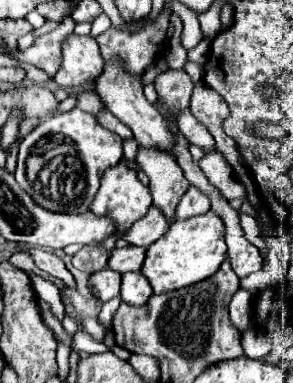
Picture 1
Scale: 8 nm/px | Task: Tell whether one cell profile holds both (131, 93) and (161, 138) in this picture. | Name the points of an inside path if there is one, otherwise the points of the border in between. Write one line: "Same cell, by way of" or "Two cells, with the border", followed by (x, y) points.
Same cell, by way of (124, 105)

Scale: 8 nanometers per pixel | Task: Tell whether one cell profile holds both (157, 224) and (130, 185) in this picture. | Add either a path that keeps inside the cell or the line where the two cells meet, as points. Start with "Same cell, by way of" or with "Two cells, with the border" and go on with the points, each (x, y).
Two cells, with the border (121, 238), (124, 235), (124, 232), (127, 232), (128, 228), (131, 228), (132, 224), (136, 223), (136, 220), (143, 218), (153, 205)

